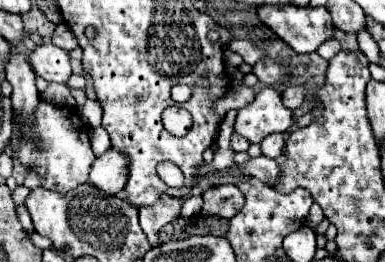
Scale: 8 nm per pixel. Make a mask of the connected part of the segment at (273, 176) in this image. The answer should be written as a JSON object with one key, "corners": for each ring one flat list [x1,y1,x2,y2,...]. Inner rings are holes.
{"corners":[[267,156,251,158,249,162,241,164,239,168,241,168,241,174,255,176,263,184,275,184,281,178,281,166,273,158,267,158]]}

